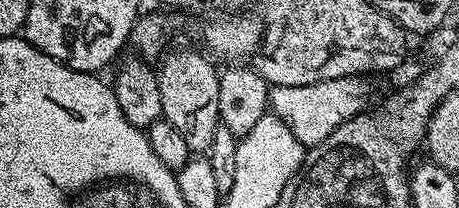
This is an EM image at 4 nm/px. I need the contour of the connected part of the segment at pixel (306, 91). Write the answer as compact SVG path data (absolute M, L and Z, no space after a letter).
M361 76L315 82L311 86L279 86L269 94L271 112L286 123L287 129L304 146L324 145L325 139L343 121L352 120L365 104L365 84Z

